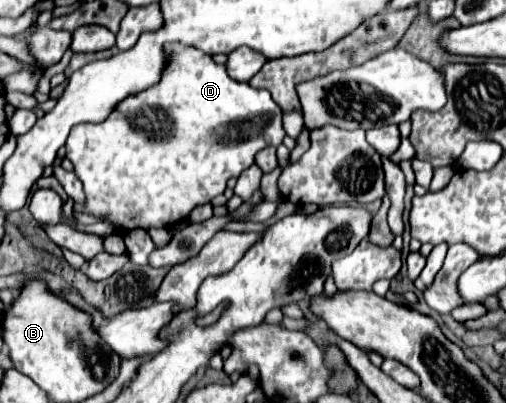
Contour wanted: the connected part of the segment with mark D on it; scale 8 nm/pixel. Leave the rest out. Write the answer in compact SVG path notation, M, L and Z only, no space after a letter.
M169 45L165 53L169 53L171 61L157 85L125 97L105 121L73 127L65 145L67 159L73 163L85 189L85 203L73 205L73 211L113 223L121 235L129 229L147 231L187 219L197 205L209 203L213 197L221 195L231 177L239 177L251 167L257 151L267 145L279 147L285 137L281 107L271 99L269 91L233 81L225 65L217 65L209 55L193 47Z

